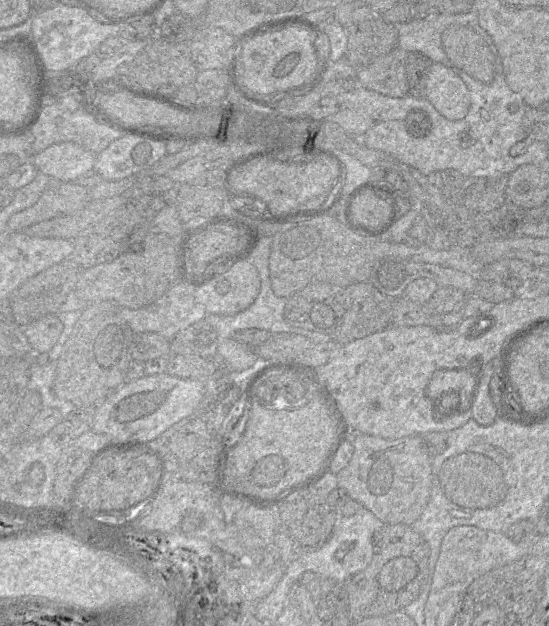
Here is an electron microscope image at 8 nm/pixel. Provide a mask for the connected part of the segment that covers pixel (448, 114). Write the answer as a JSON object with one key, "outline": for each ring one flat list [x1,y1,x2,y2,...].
{"outline":[[431,63,424,72,424,98,446,119,463,119,470,107,470,93,464,81,449,67]]}

